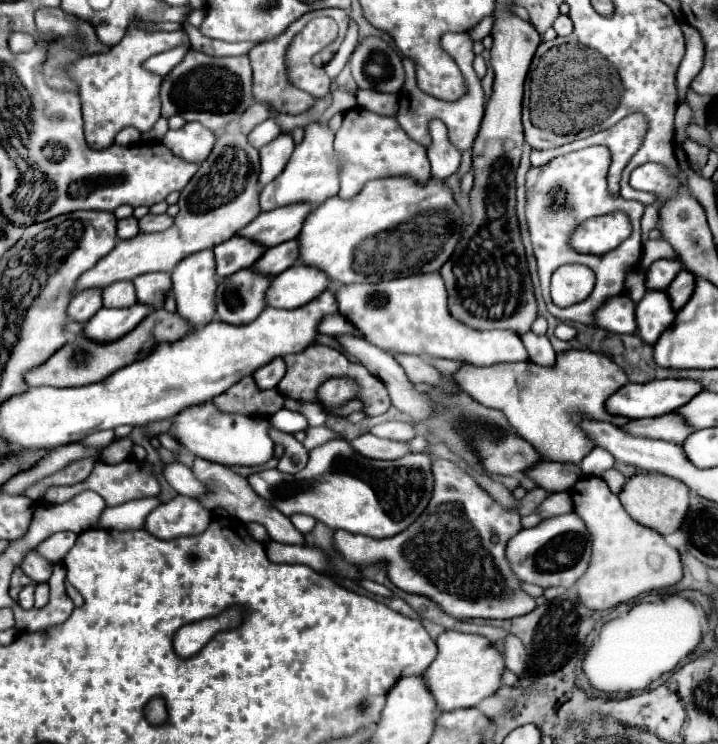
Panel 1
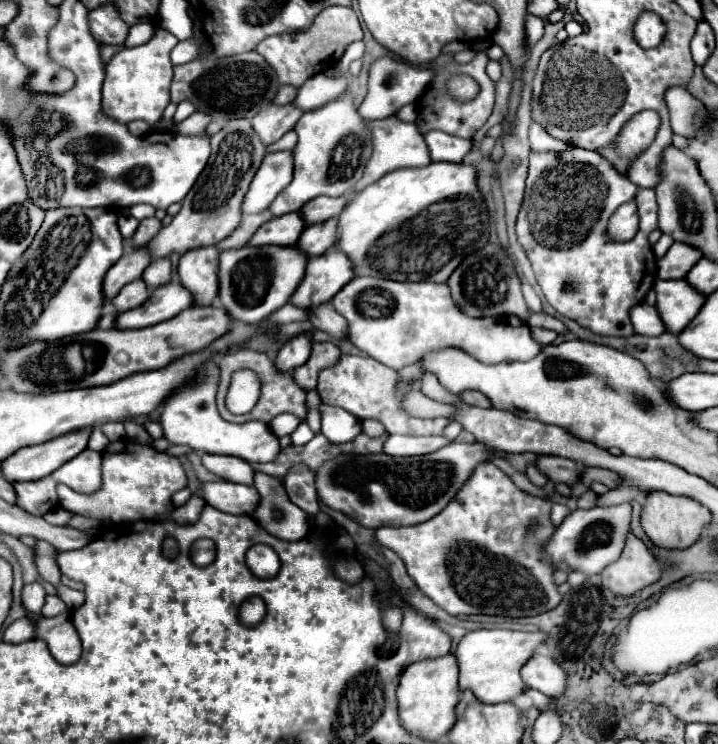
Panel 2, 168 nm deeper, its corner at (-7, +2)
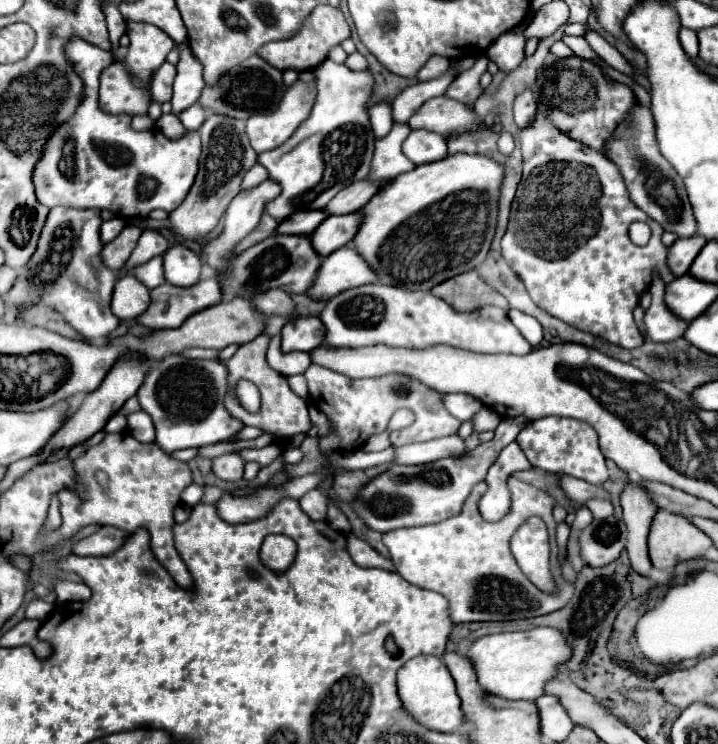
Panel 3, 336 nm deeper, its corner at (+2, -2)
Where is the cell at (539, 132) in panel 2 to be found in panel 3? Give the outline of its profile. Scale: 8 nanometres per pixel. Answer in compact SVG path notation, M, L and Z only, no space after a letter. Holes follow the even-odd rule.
M526 88L524 92L520 92L520 96L516 96L516 104L514 104L514 120L518 128L526 128L534 120L534 114L536 114L534 92Z

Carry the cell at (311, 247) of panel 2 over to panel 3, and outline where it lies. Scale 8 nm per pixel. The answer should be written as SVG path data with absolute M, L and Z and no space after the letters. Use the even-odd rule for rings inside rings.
M350 212L348 216L328 216L312 234L312 244L316 252L320 256L328 256L330 252L352 242L360 220L360 212Z

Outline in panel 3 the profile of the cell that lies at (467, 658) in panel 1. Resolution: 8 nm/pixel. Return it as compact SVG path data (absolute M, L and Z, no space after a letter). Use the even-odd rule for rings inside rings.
M532 628L528 632L502 632L472 642L466 656L472 660L480 686L508 700L536 700L544 696L546 680L556 678L558 666L568 662L572 650L556 628Z

